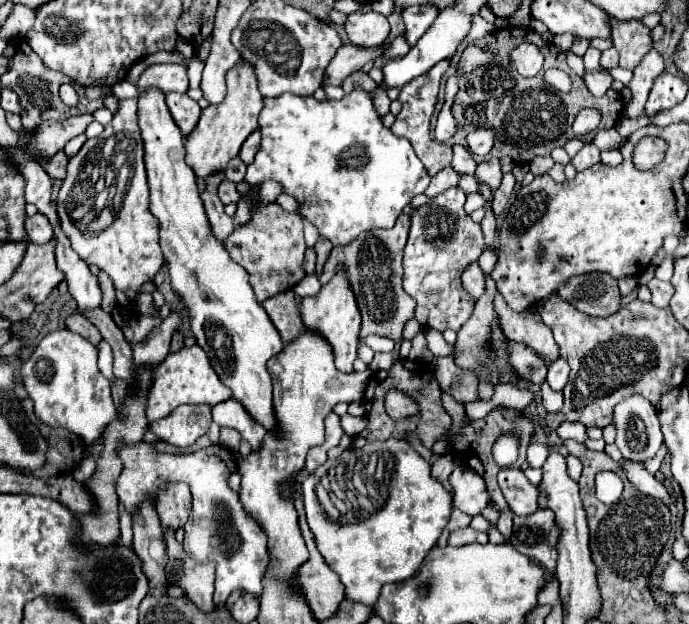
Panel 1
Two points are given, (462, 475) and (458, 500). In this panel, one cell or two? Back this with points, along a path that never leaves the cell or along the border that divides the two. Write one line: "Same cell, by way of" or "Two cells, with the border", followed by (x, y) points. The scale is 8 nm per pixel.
Same cell, by way of (462, 488)

